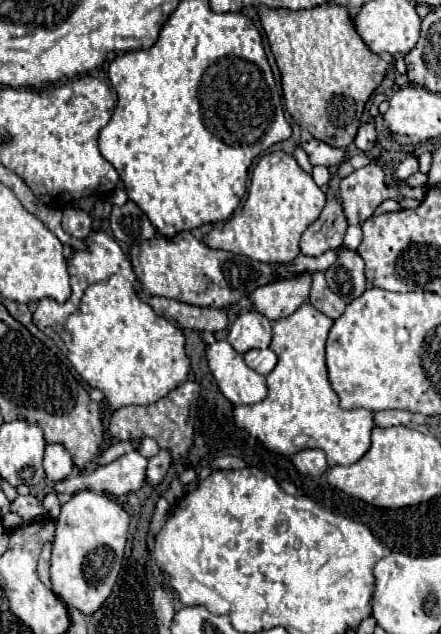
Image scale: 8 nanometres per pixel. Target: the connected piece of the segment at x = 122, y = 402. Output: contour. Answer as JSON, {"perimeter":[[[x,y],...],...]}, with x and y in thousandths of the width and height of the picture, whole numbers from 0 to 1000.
{"perimeter":[[[206,366],[193,375],[193,385],[202,394],[170,394],[152,413],[166,464],[147,479],[129,479],[116,470],[88,473],[84,489],[75,492],[75,511],[143,552],[161,577],[206,612],[224,612],[238,621],[247,644],[270,647],[297,637],[338,640],[424,599],[429,565],[420,558],[420,530],[397,511],[356,498],[338,479],[315,473],[311,457],[320,457],[320,448],[302,432],[293,407],[256,379],[256,372],[238,366]]]}

